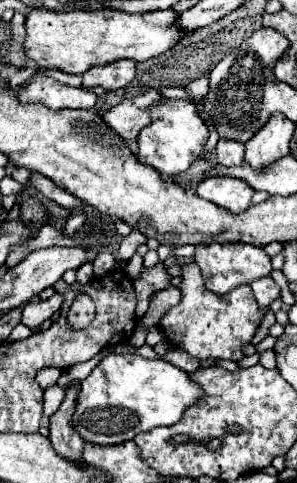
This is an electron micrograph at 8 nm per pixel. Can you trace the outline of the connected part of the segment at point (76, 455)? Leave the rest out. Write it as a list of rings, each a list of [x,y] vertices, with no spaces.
[[[73,382],[71,388],[67,390],[67,394],[65,394],[63,404],[51,416],[49,440],[51,440],[51,444],[53,444],[53,448],[59,456],[65,456],[65,460],[71,460],[71,462],[83,466],[83,446],[85,446],[85,442],[83,442],[83,438],[77,436],[77,432],[69,424],[73,408],[75,408],[77,390],[79,390],[79,386],[77,386],[77,382]]]

